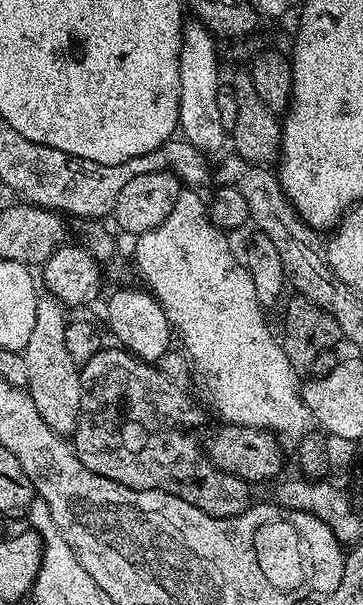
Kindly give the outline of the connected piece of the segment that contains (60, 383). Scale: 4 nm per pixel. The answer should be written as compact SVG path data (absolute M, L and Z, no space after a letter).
M42 295L36 307L36 323L32 326L32 335L28 339L28 347L21 354L28 371L30 384L28 392L32 403L36 403L36 411L40 411L40 419L52 427L60 435L73 434L78 426L80 415L80 399L82 398L82 374L79 362L68 355L67 310L61 301L53 295Z

